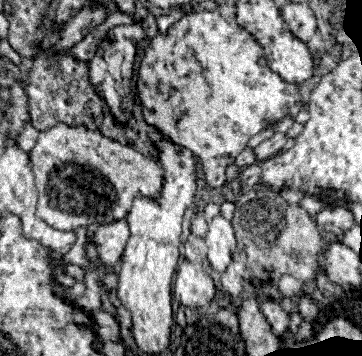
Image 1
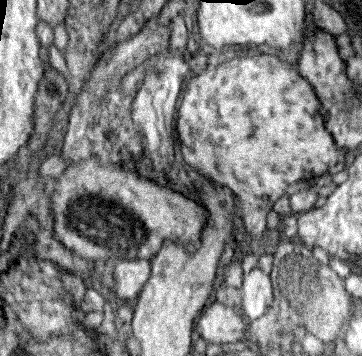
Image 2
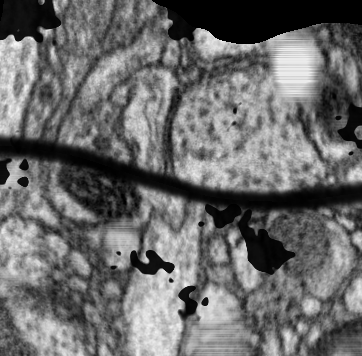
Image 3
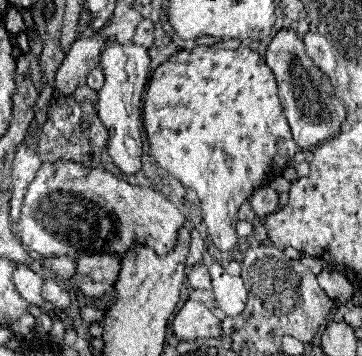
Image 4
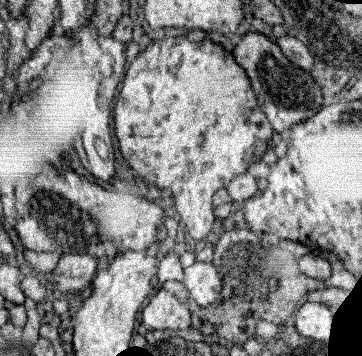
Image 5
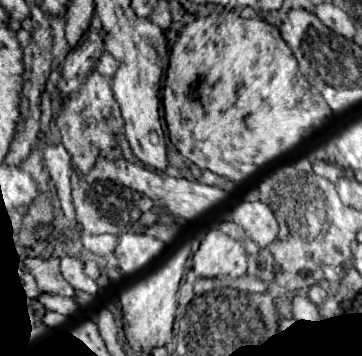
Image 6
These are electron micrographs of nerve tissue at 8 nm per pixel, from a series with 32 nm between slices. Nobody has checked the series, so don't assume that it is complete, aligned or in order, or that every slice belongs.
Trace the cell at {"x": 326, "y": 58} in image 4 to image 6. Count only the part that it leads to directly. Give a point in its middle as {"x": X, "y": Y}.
{"x": 329, "y": 14}

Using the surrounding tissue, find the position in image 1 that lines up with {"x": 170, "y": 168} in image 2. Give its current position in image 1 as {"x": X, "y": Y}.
{"x": 129, "y": 129}

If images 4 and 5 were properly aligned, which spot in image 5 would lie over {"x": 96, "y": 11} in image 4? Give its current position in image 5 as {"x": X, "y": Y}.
{"x": 71, "y": 5}

